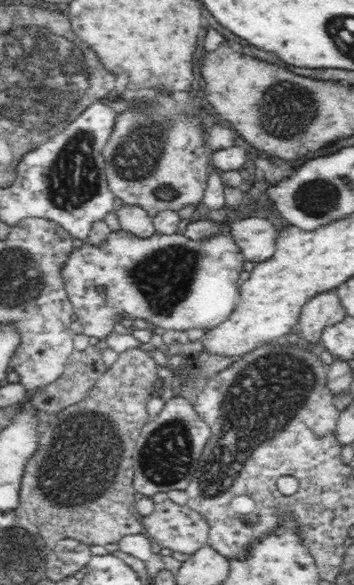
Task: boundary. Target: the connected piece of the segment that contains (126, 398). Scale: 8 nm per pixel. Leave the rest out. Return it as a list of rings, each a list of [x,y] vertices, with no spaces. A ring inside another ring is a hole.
[[[130,348],[119,353],[118,361],[112,364],[102,376],[102,379],[97,382],[96,386],[89,392],[89,395],[82,401],[77,402],[70,406],[66,406],[64,410],[51,417],[49,425],[40,429],[37,434],[37,440],[34,441],[34,452],[30,454],[28,460],[26,460],[23,468],[23,475],[18,485],[18,498],[26,516],[32,523],[39,527],[39,530],[44,538],[44,547],[52,548],[57,542],[62,539],[76,539],[81,540],[87,545],[106,546],[106,544],[118,544],[124,536],[130,536],[130,534],[144,533],[145,528],[141,522],[139,516],[135,513],[135,501],[140,496],[140,493],[134,488],[134,450],[135,443],[138,443],[139,430],[142,430],[143,425],[148,421],[148,415],[146,411],[146,396],[150,396],[150,392],[153,389],[152,386],[156,386],[160,382],[160,376],[158,376],[158,367],[152,354],[148,351],[142,351],[141,349]]]

